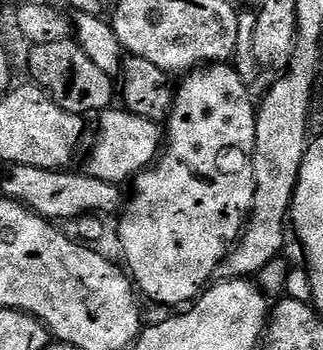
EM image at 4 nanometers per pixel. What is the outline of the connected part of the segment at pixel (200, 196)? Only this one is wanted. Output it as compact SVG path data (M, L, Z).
M230 64L200 66L197 70L189 71L182 80L183 82L180 82L174 96L174 110L170 113L168 119L168 127L170 126L168 141L165 143L156 164L149 166L147 170L142 171L137 178L133 179L132 187L134 186L134 191L131 194L129 191L128 201L120 214L122 223L118 226L118 238L122 241L122 254L126 257L127 262L125 262L125 265L132 275L137 289L145 297L147 294L152 301L159 302L162 306L178 306L174 308L182 308L187 304L193 303L201 295L202 291L211 285L212 279L219 273L222 261L234 249L234 243L241 238L246 219L250 216L250 209L254 207L254 197L256 196L254 149L256 148L256 120L258 116L256 113L256 102L250 99L248 82L242 79L234 66Z

